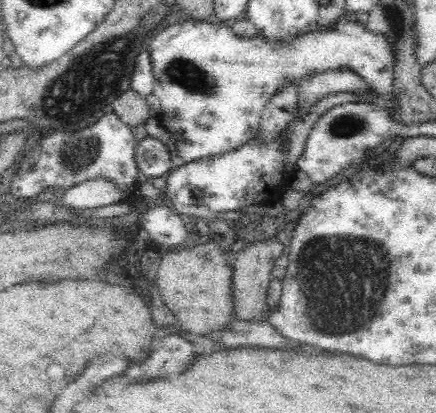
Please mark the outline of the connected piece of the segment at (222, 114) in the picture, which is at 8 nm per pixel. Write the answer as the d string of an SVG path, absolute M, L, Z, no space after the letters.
M346 16L337 21L333 28L313 31L293 39L290 43L267 41L256 35L245 39L235 35L231 23L215 25L207 21L187 20L157 29L144 45L148 51L155 75L154 95L160 102L159 124L164 126L175 140L178 155L185 162L199 160L203 156L225 154L237 150L241 144L257 136L260 129L262 110L271 97L285 82L297 82L311 72L349 69L356 72L364 82L374 88L381 105L389 115L395 112L395 98L392 94L393 66L395 58L387 37L369 31L365 24L349 21Z

